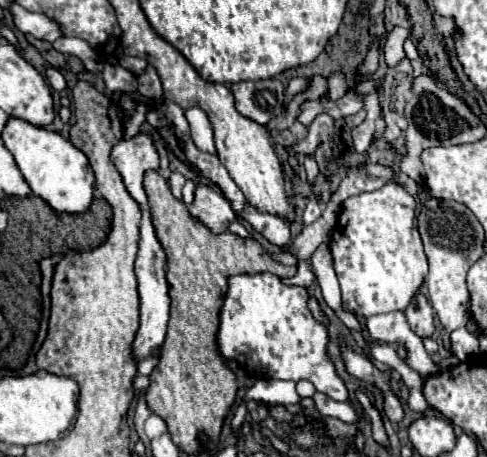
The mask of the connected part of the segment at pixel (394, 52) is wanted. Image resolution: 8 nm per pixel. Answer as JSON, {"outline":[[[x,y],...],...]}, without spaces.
{"outline":[[[394,26],[392,32],[386,36],[386,42],[382,46],[382,54],[384,54],[388,68],[398,66],[406,58],[404,48],[402,48],[406,38],[410,38],[410,28],[406,28],[406,26]]]}

